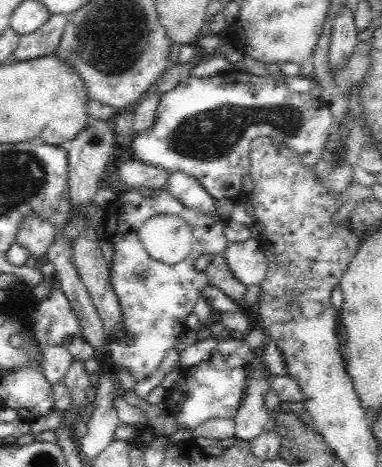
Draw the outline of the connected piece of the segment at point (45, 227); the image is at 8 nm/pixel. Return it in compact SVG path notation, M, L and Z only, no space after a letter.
M30 215L22 221L16 243L26 249L30 255L30 261L36 261L48 253L48 249L56 241L56 229L48 223L44 223L38 215Z

